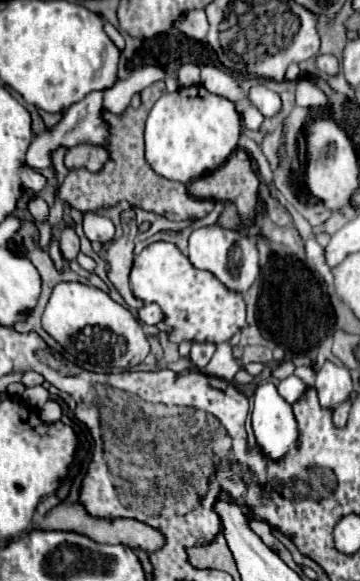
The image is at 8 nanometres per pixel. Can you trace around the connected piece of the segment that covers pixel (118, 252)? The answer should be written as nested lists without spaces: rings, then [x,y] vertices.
[[[131,210],[123,212],[121,220],[125,226],[125,232],[107,250],[107,256],[105,256],[107,266],[109,266],[107,276],[109,276],[111,284],[117,288],[117,292],[123,296],[127,306],[139,310],[139,308],[143,308],[143,302],[135,300],[131,296],[131,288],[129,288],[129,270],[133,264],[133,238],[137,234],[137,222],[135,222],[135,214]]]

